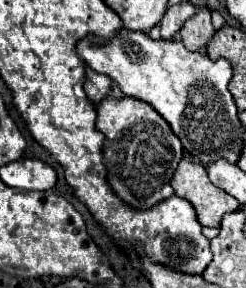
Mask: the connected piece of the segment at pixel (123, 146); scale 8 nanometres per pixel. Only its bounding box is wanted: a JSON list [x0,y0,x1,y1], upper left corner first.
[97,95,183,209]

